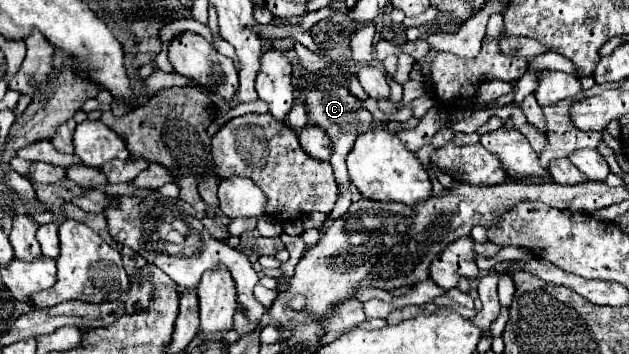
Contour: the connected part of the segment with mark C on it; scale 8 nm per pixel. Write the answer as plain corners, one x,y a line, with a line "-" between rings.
315,78
313,84
303,90
303,94
305,94
307,110
309,110
309,120
315,126
321,126
323,130
327,130
327,134
333,138
331,164
333,164
333,170
335,170
335,180
339,184
339,200
335,202
335,208
329,214
329,220
337,220
349,210
349,206
353,202
353,184
351,184
351,178
347,176
345,156
349,154
349,150
351,150
355,138
361,134
361,130
365,132
365,130
369,130
373,126
373,116
371,116
371,112
363,110
361,102
355,96
351,96
349,90
341,88
333,78
321,78
321,80

